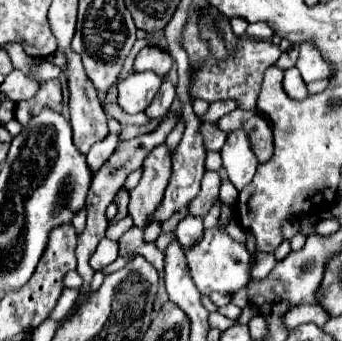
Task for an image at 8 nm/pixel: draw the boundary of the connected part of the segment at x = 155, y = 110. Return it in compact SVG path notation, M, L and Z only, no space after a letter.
M164 79L158 97L152 101L152 105L150 105L144 113L146 113L150 119L160 119L160 117L164 117L164 115L168 113L170 105L172 105L174 97L176 97L176 89L174 89L174 85L172 85L170 81Z

